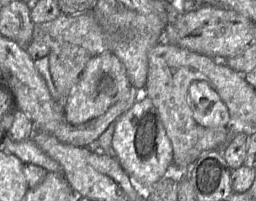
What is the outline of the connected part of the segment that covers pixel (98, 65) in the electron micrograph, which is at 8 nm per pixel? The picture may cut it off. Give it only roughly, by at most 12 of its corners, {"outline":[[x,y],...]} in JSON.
{"outline":[[106,51],[91,57],[65,101],[80,125],[126,96],[125,67]]}

